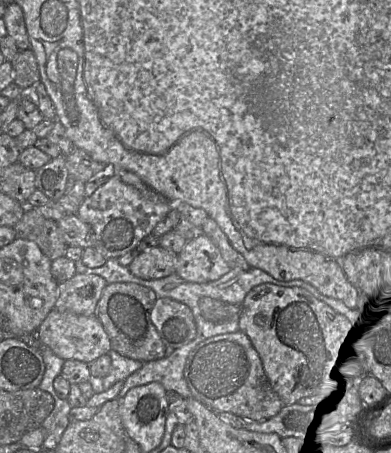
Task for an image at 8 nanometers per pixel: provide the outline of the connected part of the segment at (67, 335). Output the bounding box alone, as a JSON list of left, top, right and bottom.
[36,308,111,364]

